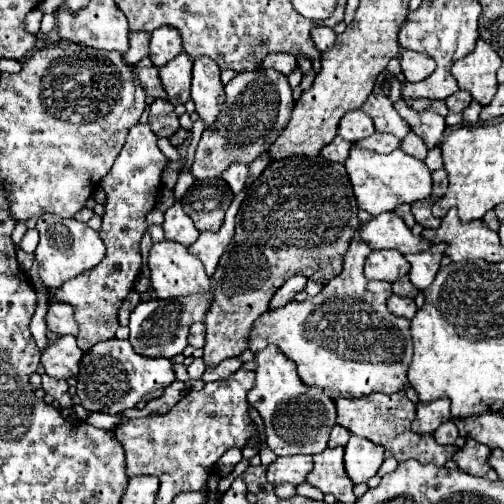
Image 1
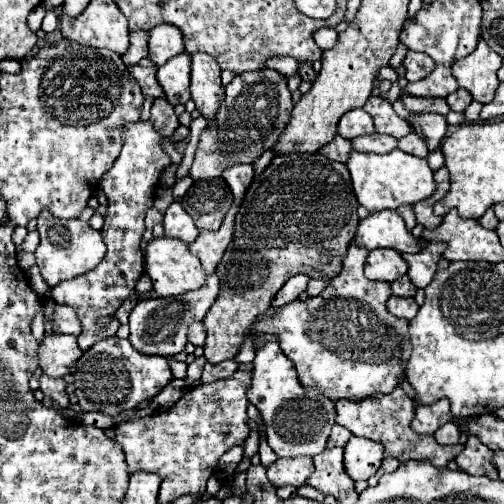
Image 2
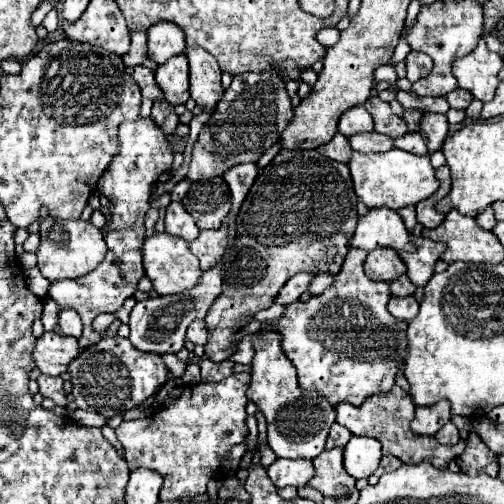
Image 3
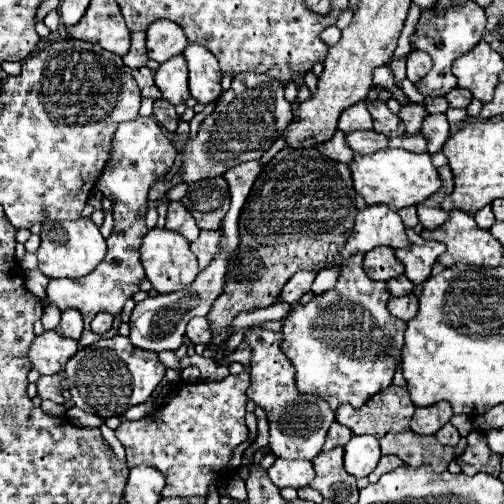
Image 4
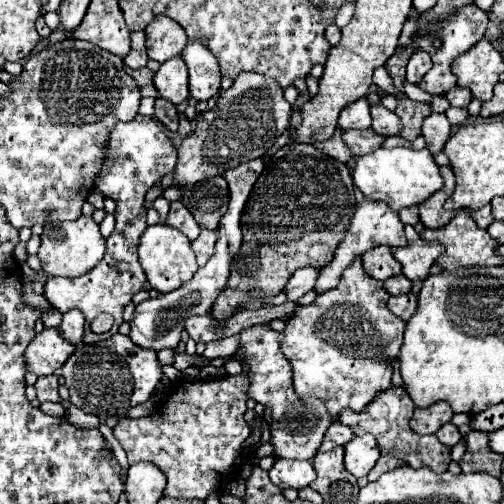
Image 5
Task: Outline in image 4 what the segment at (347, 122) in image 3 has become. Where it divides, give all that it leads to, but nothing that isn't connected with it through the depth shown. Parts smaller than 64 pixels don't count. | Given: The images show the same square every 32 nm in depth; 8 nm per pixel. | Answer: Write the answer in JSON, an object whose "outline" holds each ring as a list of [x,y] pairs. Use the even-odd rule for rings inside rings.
{"outline":[[[358,102],[350,108],[346,108],[340,114],[338,120],[338,130],[342,132],[352,132],[352,130],[372,130],[372,118],[368,112],[366,102]]]}

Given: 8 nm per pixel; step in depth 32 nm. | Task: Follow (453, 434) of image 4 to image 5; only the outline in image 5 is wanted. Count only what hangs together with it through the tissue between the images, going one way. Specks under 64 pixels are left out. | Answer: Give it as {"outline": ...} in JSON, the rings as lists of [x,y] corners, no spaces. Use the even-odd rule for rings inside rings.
{"outline":[[[448,422],[448,424],[444,424],[438,432],[436,432],[436,436],[438,436],[438,440],[442,442],[442,444],[446,444],[446,446],[454,446],[460,438],[462,438],[462,434],[460,434],[460,430],[452,424],[452,422]]]}

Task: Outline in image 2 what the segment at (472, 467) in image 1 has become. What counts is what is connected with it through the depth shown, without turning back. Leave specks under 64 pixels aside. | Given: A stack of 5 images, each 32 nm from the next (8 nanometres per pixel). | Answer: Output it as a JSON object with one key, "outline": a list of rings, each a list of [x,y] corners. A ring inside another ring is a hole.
{"outline":[[[468,436],[464,450],[456,456],[456,464],[466,474],[474,474],[474,476],[484,474],[484,476],[496,480],[498,470],[492,464],[492,458],[494,458],[494,452],[490,448],[486,448],[476,436]]]}

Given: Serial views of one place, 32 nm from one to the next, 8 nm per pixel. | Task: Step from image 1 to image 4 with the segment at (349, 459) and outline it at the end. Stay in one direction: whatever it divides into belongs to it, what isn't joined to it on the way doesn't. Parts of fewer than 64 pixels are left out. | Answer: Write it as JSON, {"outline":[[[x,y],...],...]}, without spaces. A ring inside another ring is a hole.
{"outline":[[[370,434],[352,436],[352,440],[344,446],[344,468],[348,474],[362,478],[368,476],[380,460],[378,440]]]}

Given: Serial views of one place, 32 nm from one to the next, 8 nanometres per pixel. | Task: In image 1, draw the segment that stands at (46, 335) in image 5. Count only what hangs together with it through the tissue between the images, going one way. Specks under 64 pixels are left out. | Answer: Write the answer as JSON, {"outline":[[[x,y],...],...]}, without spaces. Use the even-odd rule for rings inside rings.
{"outline":[[[60,336],[56,342],[48,340],[48,346],[42,350],[40,364],[46,374],[52,378],[70,378],[78,372],[82,350],[76,344],[74,336]]]}

